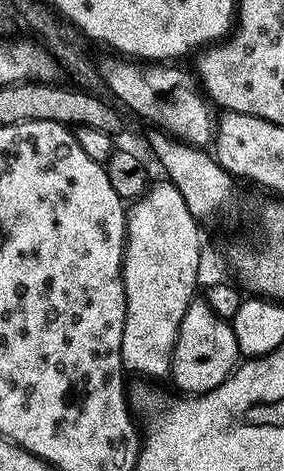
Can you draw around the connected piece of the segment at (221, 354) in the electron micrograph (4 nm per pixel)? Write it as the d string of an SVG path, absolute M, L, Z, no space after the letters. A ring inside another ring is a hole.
M195 298L188 306L188 314L184 314L184 322L180 326L178 345L174 351L174 367L172 381L182 394L191 397L203 396L220 386L229 376L234 375L240 364L240 353L236 334L229 323L226 324L214 313L208 301Z

